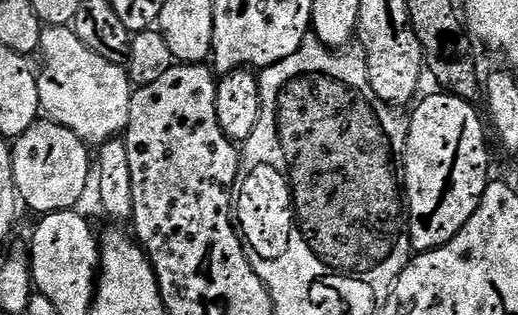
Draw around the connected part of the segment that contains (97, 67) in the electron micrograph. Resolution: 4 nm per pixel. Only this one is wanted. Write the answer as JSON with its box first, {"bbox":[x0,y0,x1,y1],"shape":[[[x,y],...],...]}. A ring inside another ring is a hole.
{"bbox":[36,26,134,146],"shape":[[[48,26],[43,31],[40,56],[44,59],[44,65],[39,65],[36,77],[41,113],[70,130],[89,146],[100,144],[111,136],[119,137],[128,126],[130,100],[134,91],[127,67],[94,54],[94,50],[90,50],[90,46],[86,46],[86,42],[82,42],[71,27]]]}

